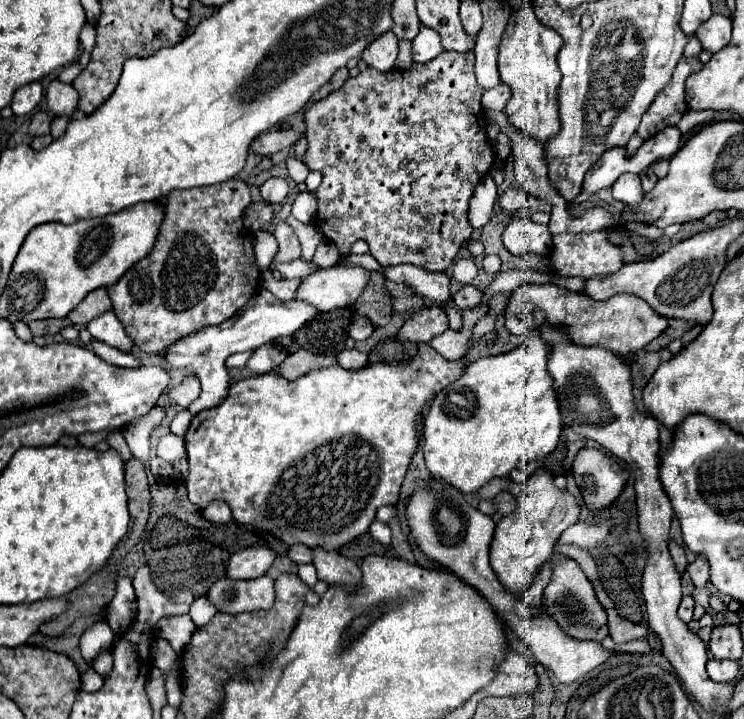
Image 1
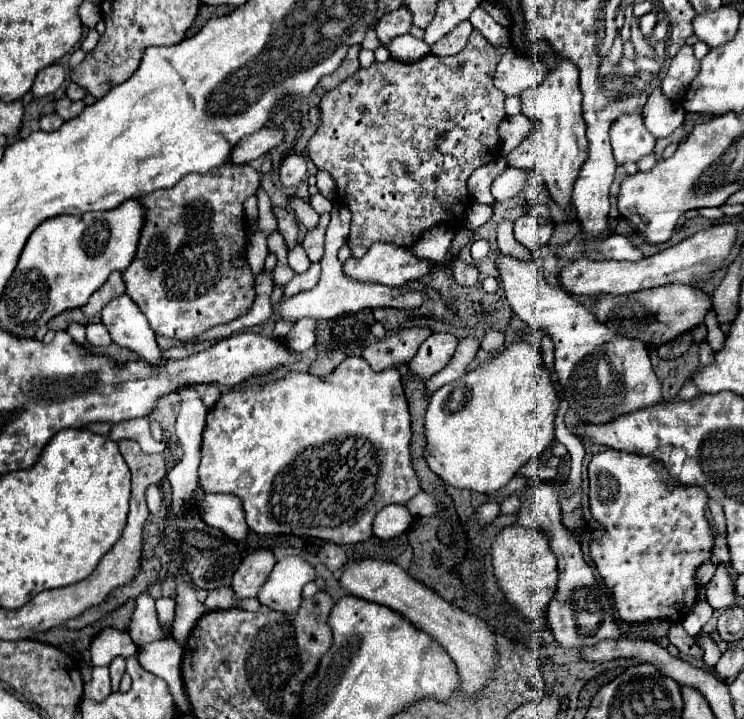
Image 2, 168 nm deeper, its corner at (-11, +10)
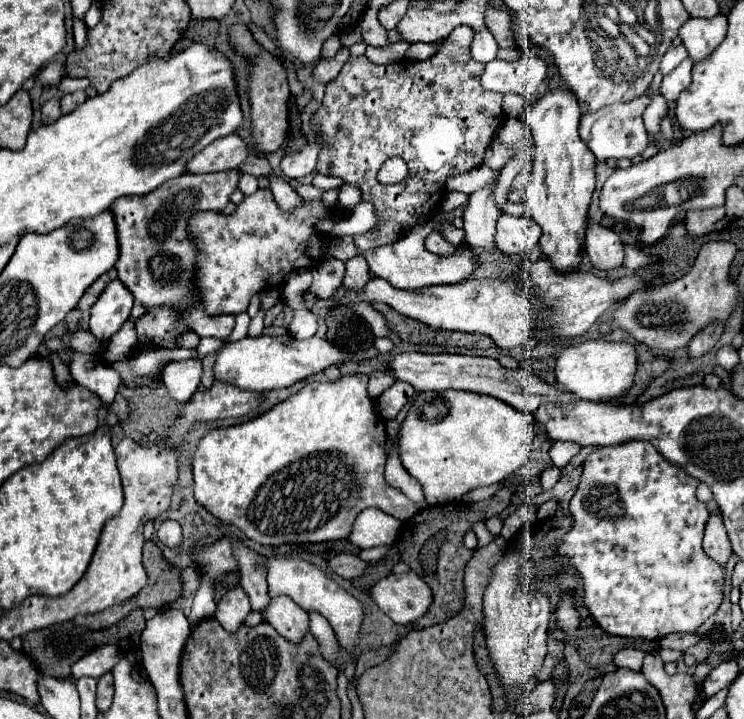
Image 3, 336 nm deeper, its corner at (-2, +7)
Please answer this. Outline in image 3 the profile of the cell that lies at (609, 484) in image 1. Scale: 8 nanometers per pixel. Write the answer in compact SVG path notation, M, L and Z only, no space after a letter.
M634 441L634 443L622 443L618 447L602 447L594 449L588 459L584 461L584 473L582 481L570 501L570 513L574 515L574 527L568 531L562 541L556 545L560 561L550 561L548 565L540 565L536 571L536 577L554 577L556 571L562 567L562 559L570 559L570 567L574 567L582 575L582 585L584 585L584 603L590 609L592 617L596 623L610 635L620 635L620 637L640 637L640 639L662 639L670 633L692 633L696 631L720 605L722 601L722 579L724 579L724 567L714 563L704 551L702 551L702 533L708 523L708 509L702 501L696 499L694 491L698 487L698 481L692 479L688 473L684 473L682 467L676 467L668 463L650 443L646 441Z

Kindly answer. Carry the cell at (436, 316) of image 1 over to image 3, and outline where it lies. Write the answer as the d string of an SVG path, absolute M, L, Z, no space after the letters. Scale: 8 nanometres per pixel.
M384 369L384 371L374 371L374 373L370 375L370 381L368 381L368 395L374 397L374 399L378 399L394 381L396 381L396 377L390 375L388 369Z

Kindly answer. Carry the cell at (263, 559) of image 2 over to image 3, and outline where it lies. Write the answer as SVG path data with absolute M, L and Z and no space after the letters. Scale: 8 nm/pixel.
M232 587L216 605L216 619L226 631L236 631L250 613L250 599L242 587Z

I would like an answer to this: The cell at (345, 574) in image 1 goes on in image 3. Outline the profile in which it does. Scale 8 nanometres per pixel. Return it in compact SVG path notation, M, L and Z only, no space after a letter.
M408 571L402 575L390 573L388 577L380 579L374 587L370 587L370 597L396 625L412 625L416 619L426 615L430 601L432 601L430 587L420 577L416 577L414 571Z

